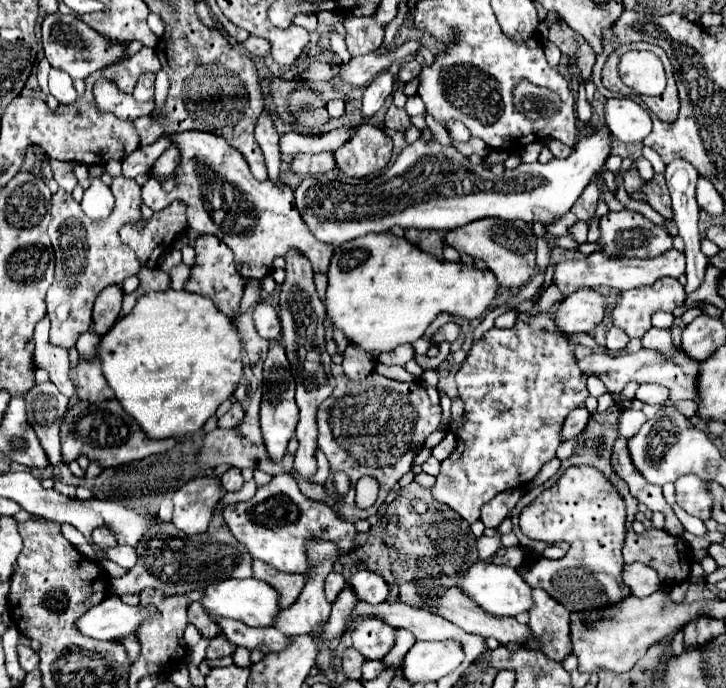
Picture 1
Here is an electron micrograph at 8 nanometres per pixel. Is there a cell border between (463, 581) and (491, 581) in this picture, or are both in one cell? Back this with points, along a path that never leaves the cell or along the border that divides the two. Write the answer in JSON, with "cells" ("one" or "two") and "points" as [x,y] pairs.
{"cells":"one","points":[[477,581]]}

